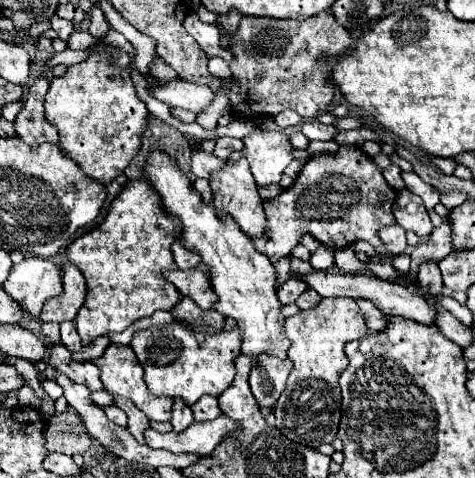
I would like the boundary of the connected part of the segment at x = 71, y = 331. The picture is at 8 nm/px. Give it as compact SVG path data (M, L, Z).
M63 321L61 323L61 341L67 349L71 351L79 351L81 349L81 341L79 341L79 333L75 329L73 321Z

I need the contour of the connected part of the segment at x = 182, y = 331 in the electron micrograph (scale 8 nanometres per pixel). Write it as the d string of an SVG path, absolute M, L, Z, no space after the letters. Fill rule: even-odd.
M179 319L169 325L137 331L131 339L131 349L145 369L145 383L151 393L181 397L189 405L193 405L205 393L221 395L231 385L235 377L233 359L241 353L239 345L241 337L237 329L207 333L205 341L199 343L195 337L191 337L191 329L187 329L187 325L183 325Z

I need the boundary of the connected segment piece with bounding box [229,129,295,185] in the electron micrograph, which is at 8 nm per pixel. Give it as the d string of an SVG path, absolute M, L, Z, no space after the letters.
M255 129L243 139L245 147L233 153L229 159L237 161L245 157L251 165L251 173L257 185L279 183L285 167L293 161L293 145L283 131Z

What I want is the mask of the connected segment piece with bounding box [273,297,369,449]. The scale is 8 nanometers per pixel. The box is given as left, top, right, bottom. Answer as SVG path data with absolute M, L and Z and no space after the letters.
M347 297L321 299L317 307L299 311L285 321L285 335L291 341L291 349L287 351L287 355L293 361L293 371L273 413L277 417L275 425L287 439L311 449L317 449L323 443L333 443L341 417L341 397L337 381L343 369L349 365L343 347L347 341L361 339L367 333L369 329L355 301Z

